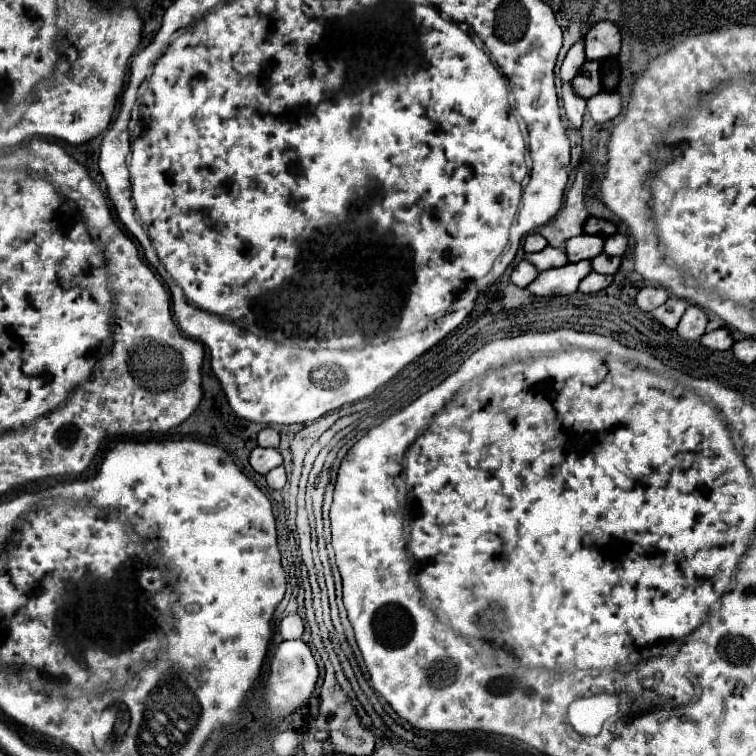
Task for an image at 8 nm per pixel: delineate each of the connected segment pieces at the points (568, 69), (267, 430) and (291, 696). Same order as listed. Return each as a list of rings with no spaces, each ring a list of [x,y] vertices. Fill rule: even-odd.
[[[576,41],[576,43],[570,47],[570,51],[566,53],[564,63],[562,63],[562,67],[560,67],[560,77],[562,77],[562,81],[572,81],[584,61],[586,61],[584,43],[582,43],[582,41]]]
[[[264,427],[260,433],[258,433],[258,445],[260,447],[278,447],[280,445],[280,435],[276,429],[272,427]]]
[[[302,639],[282,641],[270,663],[268,689],[264,691],[264,701],[266,701],[264,717],[268,717],[270,721],[276,721],[276,719],[292,713],[302,703],[306,703],[312,697],[316,679],[318,679],[318,665],[314,661],[314,655],[310,653],[310,647]],[[268,711],[270,711],[270,715],[268,715]]]

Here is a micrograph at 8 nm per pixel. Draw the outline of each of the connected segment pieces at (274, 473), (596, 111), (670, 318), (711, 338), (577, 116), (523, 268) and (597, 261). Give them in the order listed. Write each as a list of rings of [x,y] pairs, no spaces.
[[[276,467],[266,475],[266,483],[270,489],[282,489],[286,485],[286,471],[284,467]]]
[[[600,91],[598,95],[588,99],[588,113],[596,123],[606,123],[620,113],[620,105],[622,105],[620,93]]]
[[[670,297],[662,307],[658,307],[658,309],[654,309],[652,311],[652,315],[662,323],[662,325],[666,325],[668,329],[674,329],[676,325],[678,325],[678,321],[680,321],[680,317],[684,315],[684,311],[686,311],[686,307],[688,307],[688,303],[684,301],[684,299],[676,299],[676,297]]]
[[[720,327],[720,329],[716,329],[716,331],[710,331],[710,333],[702,335],[702,343],[704,343],[706,347],[710,347],[710,349],[726,351],[726,349],[730,349],[730,345],[734,343],[734,339],[732,339],[732,335],[730,335],[730,331],[728,331],[726,327]]]
[[[562,83],[560,93],[562,93],[562,101],[564,101],[566,117],[572,121],[572,125],[574,125],[576,129],[580,129],[582,115],[584,115],[584,111],[586,111],[586,99],[580,97],[580,95],[574,91],[572,83]]]
[[[522,259],[512,271],[512,283],[518,287],[528,287],[536,277],[538,277],[538,269],[530,265],[526,259]]]
[[[600,253],[598,257],[592,259],[592,269],[596,273],[604,273],[604,275],[614,275],[620,267],[620,257],[610,257],[606,253]]]

